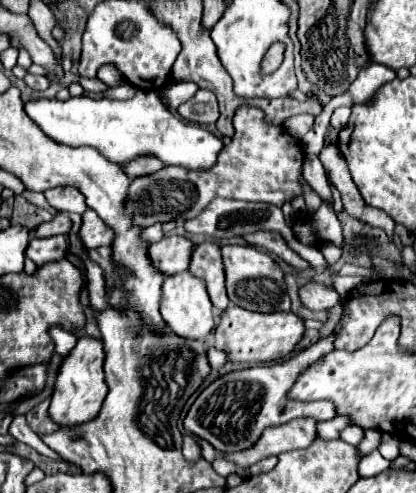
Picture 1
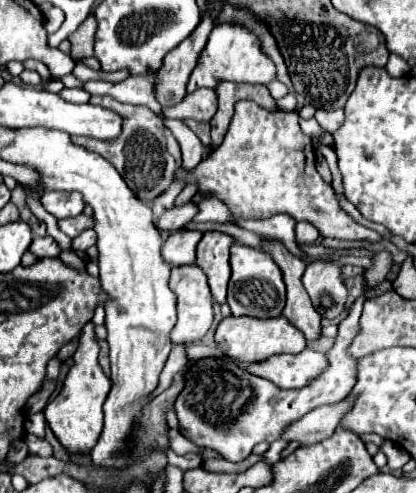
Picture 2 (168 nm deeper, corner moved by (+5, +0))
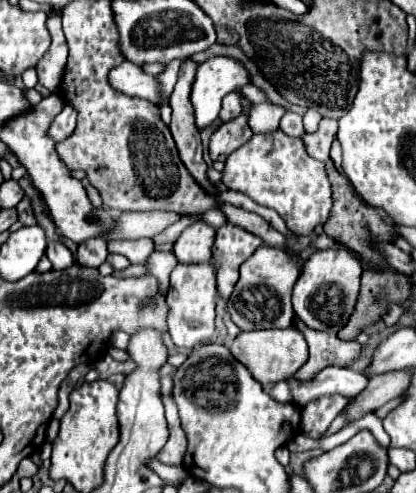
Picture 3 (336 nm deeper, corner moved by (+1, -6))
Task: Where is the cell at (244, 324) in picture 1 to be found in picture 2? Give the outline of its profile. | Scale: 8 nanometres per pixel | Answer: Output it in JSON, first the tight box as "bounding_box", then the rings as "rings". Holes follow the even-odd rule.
{"bounding_box":[215,317,307,363],"rings":[[[227,317],[219,323],[215,341],[219,349],[229,355],[231,359],[239,359],[243,363],[257,363],[265,361],[267,357],[281,355],[281,353],[301,353],[307,345],[303,333],[295,329],[285,317],[275,317],[275,319],[255,319],[255,317]]]}

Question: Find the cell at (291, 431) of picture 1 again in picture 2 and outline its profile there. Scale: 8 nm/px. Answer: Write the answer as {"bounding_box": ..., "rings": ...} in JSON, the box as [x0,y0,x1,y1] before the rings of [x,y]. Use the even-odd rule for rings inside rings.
{"bounding_box":[283,401,351,445],"rings":[[[339,401],[335,405],[325,405],[309,411],[303,419],[295,421],[287,427],[283,433],[285,441],[299,441],[301,445],[313,445],[319,443],[335,433],[343,417],[351,411],[351,405],[347,401]]]}

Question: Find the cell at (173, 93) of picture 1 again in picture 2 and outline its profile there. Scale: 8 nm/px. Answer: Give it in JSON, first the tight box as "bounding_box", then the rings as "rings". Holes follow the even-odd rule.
{"bounding_box":[187,25,275,91],"rings":[[[219,25],[211,31],[209,41],[205,49],[201,51],[199,63],[191,73],[191,79],[187,83],[187,91],[196,91],[203,87],[215,89],[219,81],[235,81],[235,83],[261,83],[267,85],[275,79],[275,65],[273,61],[263,55],[259,47],[259,39],[243,29],[241,25]]]}

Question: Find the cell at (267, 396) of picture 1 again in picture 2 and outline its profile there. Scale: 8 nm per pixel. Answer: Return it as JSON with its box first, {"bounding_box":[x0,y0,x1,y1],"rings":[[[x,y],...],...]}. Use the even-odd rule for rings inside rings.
{"bounding_box":[175,297,365,463],"rings":[[[359,297],[351,305],[347,319],[341,321],[337,341],[327,353],[327,371],[305,389],[279,389],[271,381],[251,375],[233,361],[207,357],[189,365],[185,373],[185,387],[175,401],[175,413],[181,433],[191,443],[213,449],[223,459],[237,463],[247,459],[257,443],[277,441],[283,429],[303,417],[303,413],[309,413],[319,405],[337,403],[347,397],[347,393],[351,393],[351,385],[355,385],[355,357],[347,353],[347,345],[351,345],[351,341],[359,333],[363,301],[365,299]]]}

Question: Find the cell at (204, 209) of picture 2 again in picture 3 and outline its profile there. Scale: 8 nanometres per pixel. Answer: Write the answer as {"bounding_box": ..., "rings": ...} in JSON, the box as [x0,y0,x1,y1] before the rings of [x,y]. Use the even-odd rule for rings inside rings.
{"bounding_box":[153,215,201,245],"rings":[[[185,215],[185,217],[181,217],[177,223],[173,223],[171,227],[167,227],[163,233],[159,233],[159,235],[153,237],[155,245],[161,245],[161,243],[175,243],[177,237],[179,237],[179,233],[181,233],[185,227],[189,227],[189,225],[197,223],[197,221],[201,221],[201,215]]]}

